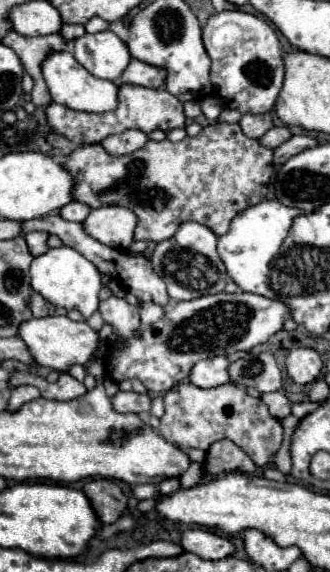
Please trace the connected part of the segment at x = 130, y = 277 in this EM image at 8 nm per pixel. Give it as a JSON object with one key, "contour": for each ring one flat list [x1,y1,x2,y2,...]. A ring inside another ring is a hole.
{"contour":[[51,213,43,219,31,219,31,221,23,221,23,231,25,233,31,233,31,231,47,231,51,235,59,235,61,241,67,245,67,247,73,247,75,251,79,251,85,259,89,259,101,273,113,277,113,279,123,279,123,287,133,293,139,301,153,301,153,303,161,303,161,305,167,305,169,303,169,295,167,295,167,289,165,289,165,283,161,281,161,277,157,277,157,273,153,271,151,267,151,261,145,257,145,255,129,255,125,251,119,251,119,249,111,249,111,247,105,247,101,245,99,241,95,241,93,237,89,237,85,231,83,231,83,225,81,223,71,223,71,221,65,221,59,217,59,213]]}

